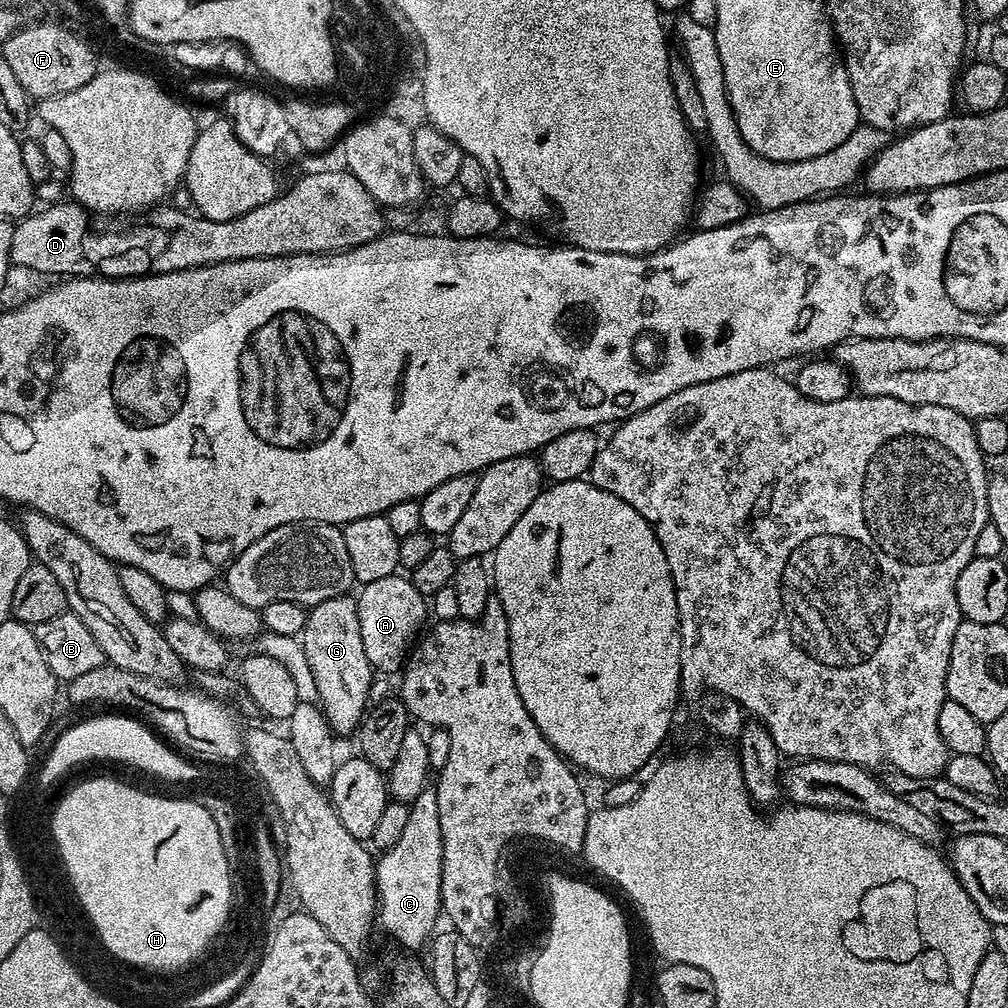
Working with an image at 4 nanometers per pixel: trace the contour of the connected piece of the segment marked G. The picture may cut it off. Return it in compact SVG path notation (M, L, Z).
M345 594L315 604L307 613L300 637L317 683L321 711L337 735L351 735L365 715L374 677L362 644L358 603L351 595Z

